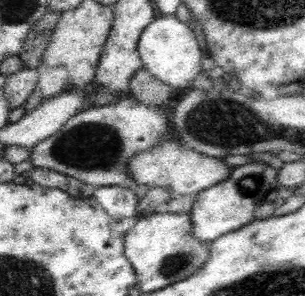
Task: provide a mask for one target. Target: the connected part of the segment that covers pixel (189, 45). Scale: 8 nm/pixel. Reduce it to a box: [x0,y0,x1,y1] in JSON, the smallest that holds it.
[137,16,203,90]

